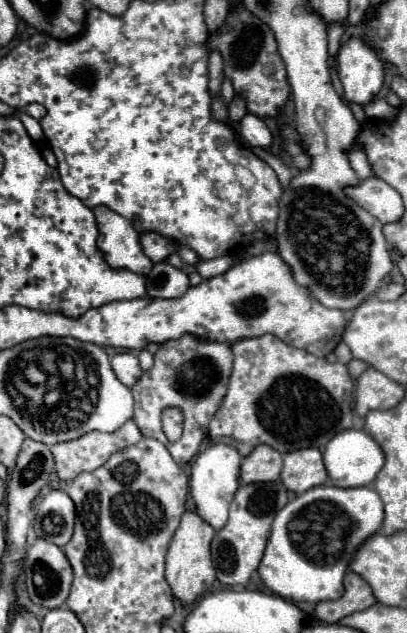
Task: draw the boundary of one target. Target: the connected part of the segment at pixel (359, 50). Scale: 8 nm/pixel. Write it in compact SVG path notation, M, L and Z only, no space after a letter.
M363 37L345 41L337 55L339 79L349 103L365 105L383 87L383 61L379 53L365 43Z

